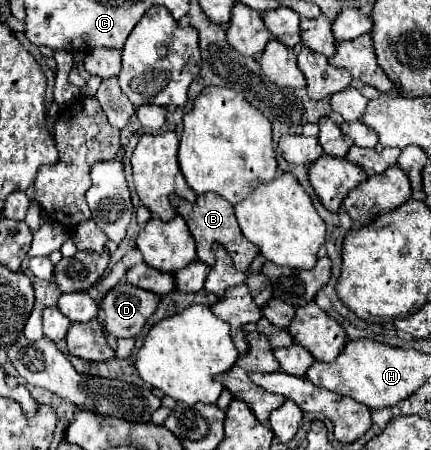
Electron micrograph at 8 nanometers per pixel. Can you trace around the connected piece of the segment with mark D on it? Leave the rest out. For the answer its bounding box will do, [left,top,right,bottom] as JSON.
[100,283,158,339]

